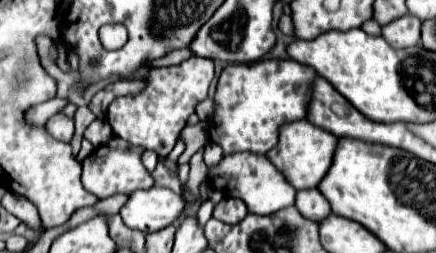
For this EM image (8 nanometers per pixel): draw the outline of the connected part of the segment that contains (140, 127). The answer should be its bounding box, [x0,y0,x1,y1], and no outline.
[106,58,214,158]

